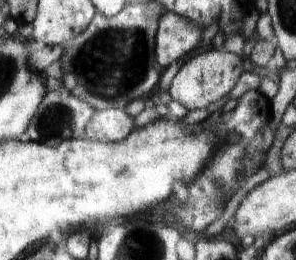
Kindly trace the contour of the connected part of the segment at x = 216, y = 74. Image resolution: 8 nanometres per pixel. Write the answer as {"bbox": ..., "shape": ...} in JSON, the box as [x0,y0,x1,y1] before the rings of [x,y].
{"bbox":[169,44,244,110],"shape":[[[217,44],[207,52],[203,51],[203,53],[193,55],[189,61],[180,65],[177,75],[171,81],[169,95],[187,110],[207,109],[207,105],[219,101],[235,87],[239,75],[244,71],[243,64],[241,56],[224,50]]]}

